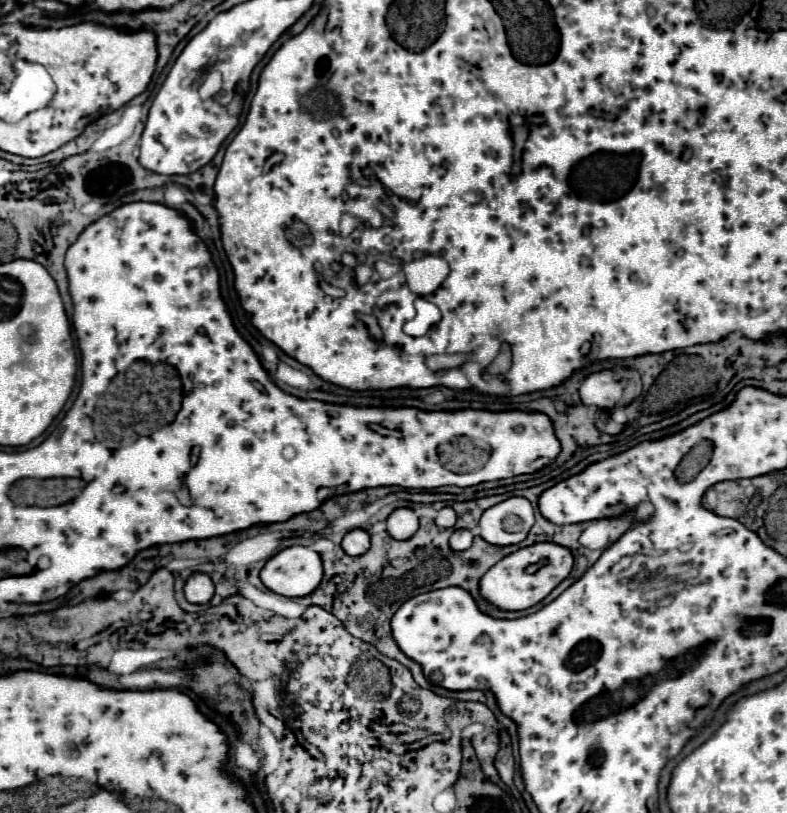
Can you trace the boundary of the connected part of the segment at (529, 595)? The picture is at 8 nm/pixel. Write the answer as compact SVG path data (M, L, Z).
M535 543L529 547L523 547L507 557L503 557L497 565L493 565L483 577L481 577L481 595L497 605L499 609L507 611L521 611L537 605L543 601L573 569L573 555L563 545L553 543Z

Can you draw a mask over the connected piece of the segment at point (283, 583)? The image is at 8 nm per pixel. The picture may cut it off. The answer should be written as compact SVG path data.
M287 547L273 555L261 569L267 589L285 597L309 595L323 577L321 557L309 547Z

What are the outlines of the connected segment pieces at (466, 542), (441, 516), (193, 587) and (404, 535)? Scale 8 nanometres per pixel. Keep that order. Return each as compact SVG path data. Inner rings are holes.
M455 529L449 539L449 545L455 551L465 551L471 547L471 543L473 543L473 531L469 529Z
M443 507L443 509L437 513L437 517L435 517L435 523L437 523L439 527L453 527L455 521L457 521L457 515L453 513L451 507Z
M193 573L185 583L185 597L189 603L207 603L213 591L213 581L205 573Z
M409 507L395 509L387 517L387 533L393 539L409 539L409 537L413 537L417 527L419 527L419 519L417 519L415 511L409 509Z

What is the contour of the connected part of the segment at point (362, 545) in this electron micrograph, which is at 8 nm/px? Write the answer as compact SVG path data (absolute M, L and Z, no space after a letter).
M353 529L343 537L341 547L347 555L363 555L369 549L369 533L365 529Z

